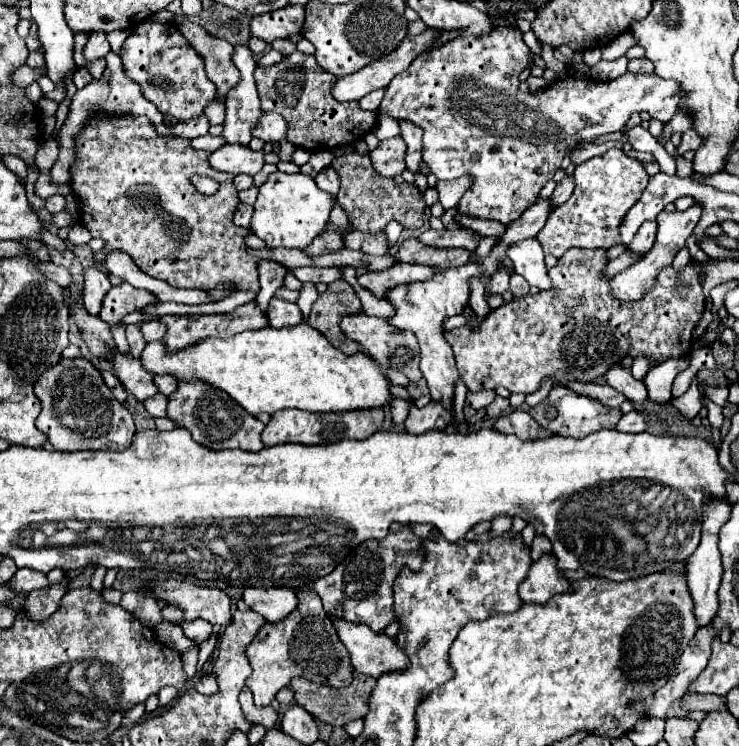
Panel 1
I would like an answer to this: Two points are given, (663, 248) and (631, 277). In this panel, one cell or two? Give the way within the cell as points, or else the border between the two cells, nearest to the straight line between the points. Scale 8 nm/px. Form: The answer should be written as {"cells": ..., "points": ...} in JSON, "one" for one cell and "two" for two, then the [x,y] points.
{"cells":"one","points":[[647,263]]}

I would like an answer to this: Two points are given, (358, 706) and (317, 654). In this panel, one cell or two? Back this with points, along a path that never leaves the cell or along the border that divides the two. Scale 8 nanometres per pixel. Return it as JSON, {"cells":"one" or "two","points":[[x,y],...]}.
{"cells":"two","points":[[289,687],[289,683],[298,677],[319,685],[331,686],[337,689],[345,688],[352,684],[355,671]]}

